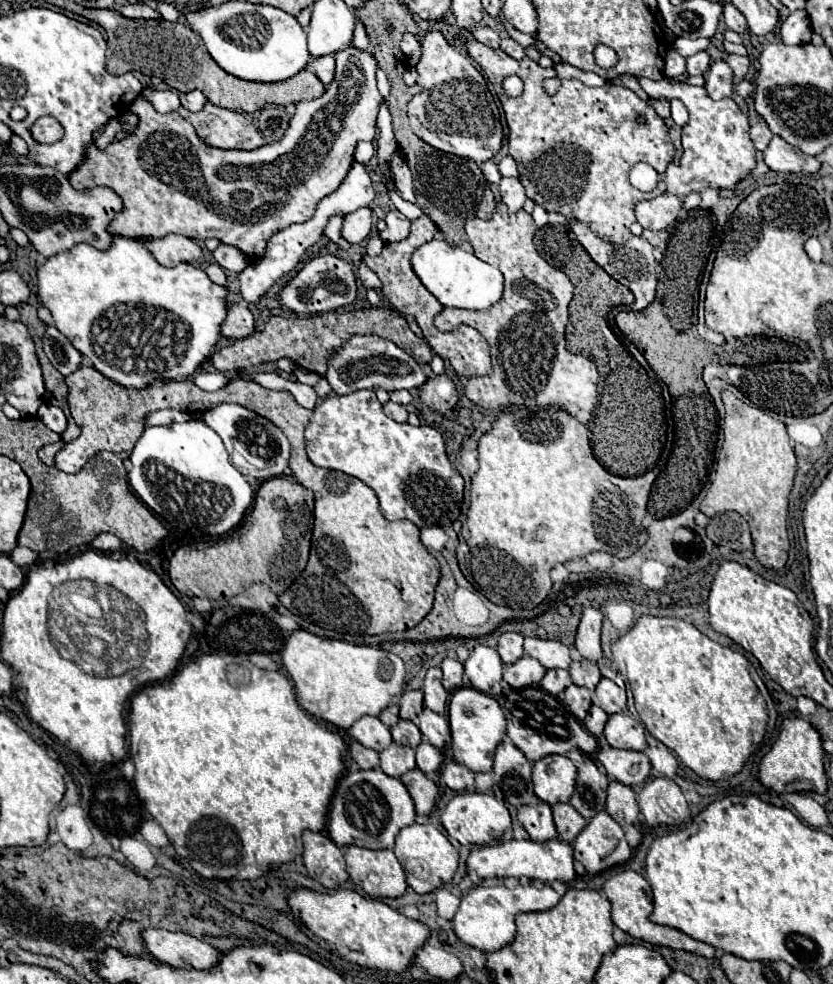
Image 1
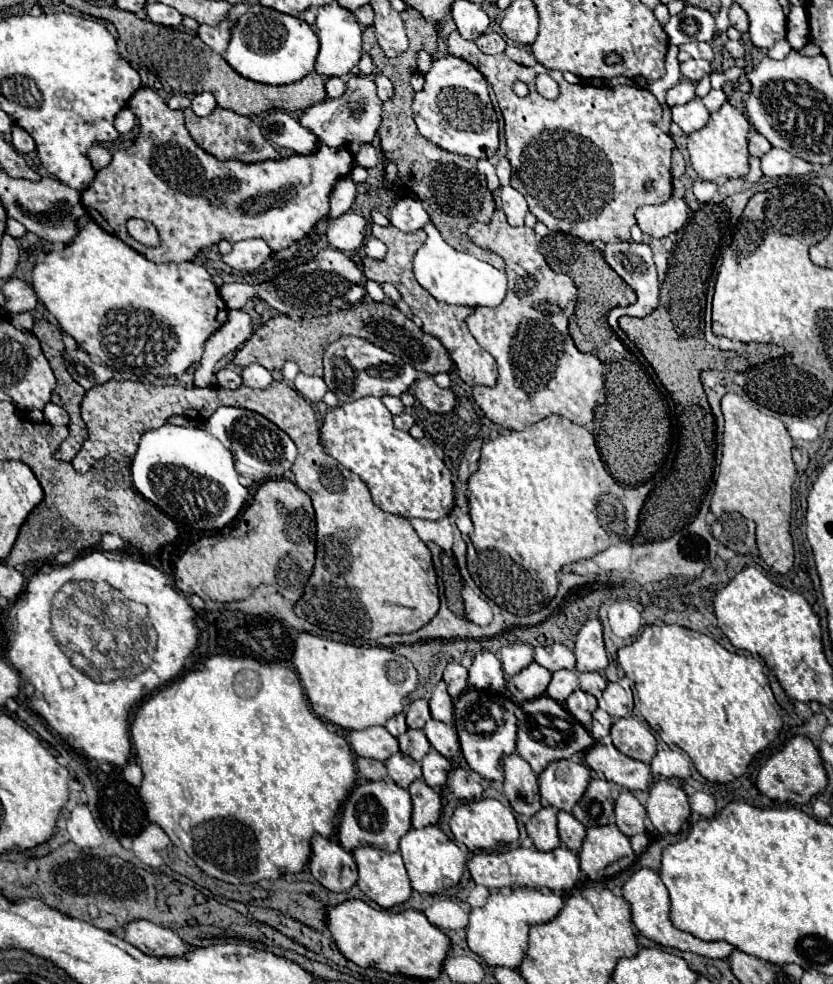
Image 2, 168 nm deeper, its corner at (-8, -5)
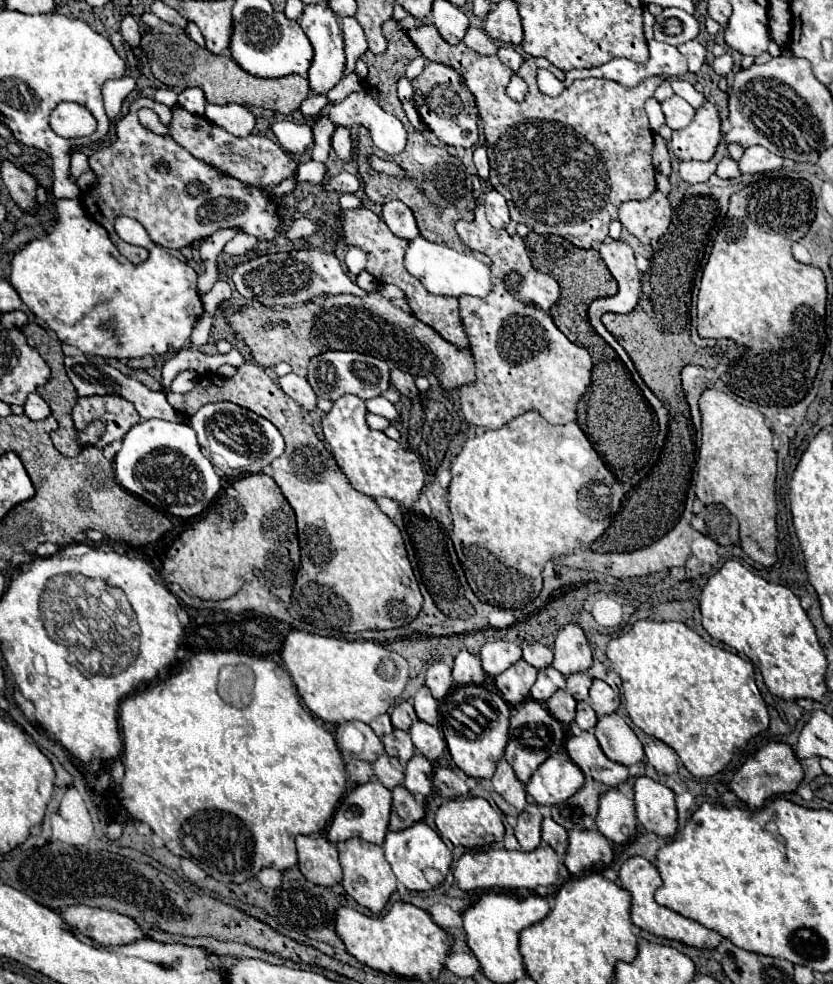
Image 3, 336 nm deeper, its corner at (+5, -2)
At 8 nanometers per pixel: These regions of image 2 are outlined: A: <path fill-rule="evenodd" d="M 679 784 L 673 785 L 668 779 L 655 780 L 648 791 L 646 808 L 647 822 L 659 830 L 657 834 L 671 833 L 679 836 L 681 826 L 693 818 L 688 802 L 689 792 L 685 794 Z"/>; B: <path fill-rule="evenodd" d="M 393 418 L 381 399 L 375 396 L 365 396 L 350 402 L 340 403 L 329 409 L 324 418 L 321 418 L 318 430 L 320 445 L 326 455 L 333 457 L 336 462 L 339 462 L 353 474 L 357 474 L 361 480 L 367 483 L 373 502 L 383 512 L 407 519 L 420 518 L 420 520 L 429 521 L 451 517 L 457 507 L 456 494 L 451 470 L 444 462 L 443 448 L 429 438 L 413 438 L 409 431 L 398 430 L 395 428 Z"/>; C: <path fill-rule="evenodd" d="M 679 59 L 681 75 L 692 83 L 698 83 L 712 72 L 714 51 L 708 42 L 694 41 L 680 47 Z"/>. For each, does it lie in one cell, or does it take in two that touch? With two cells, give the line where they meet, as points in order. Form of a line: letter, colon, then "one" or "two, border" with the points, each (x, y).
A: one
B: one
C: two, border (683, 59), (693, 57), (711, 61)

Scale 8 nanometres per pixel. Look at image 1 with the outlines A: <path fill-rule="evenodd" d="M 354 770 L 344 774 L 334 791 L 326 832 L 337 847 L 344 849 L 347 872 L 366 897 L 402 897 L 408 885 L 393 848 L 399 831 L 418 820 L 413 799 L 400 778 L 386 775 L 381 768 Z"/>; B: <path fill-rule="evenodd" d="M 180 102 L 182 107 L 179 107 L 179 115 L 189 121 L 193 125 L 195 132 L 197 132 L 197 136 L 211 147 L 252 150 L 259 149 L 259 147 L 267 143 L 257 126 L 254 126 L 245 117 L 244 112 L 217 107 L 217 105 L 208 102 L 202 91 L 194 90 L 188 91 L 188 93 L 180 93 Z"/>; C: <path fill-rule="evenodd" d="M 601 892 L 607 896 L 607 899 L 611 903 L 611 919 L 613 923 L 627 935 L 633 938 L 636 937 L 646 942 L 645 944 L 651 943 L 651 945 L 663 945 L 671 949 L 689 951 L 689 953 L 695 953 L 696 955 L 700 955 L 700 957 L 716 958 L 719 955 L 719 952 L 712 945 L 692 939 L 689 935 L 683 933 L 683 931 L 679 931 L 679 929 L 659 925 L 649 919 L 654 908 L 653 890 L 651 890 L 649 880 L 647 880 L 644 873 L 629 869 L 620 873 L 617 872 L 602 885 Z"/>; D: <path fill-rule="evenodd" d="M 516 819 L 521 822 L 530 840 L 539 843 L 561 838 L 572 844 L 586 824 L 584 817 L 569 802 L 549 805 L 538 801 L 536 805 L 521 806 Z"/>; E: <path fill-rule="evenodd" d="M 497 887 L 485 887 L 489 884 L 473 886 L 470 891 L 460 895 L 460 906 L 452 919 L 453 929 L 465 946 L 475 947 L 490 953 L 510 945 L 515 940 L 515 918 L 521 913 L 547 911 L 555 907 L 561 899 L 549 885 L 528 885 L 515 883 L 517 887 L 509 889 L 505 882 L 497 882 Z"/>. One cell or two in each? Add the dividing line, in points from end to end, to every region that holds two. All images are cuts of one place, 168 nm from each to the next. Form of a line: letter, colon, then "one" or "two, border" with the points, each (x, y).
A: two, border (344, 849), (350, 844), (355, 844), (366, 848), (390, 848), (392, 850)
B: two, border (208, 102), (198, 111), (191, 111), (182, 106)
C: one
D: two, border (552, 805), (550, 807), (552, 820), (559, 837)
E: one

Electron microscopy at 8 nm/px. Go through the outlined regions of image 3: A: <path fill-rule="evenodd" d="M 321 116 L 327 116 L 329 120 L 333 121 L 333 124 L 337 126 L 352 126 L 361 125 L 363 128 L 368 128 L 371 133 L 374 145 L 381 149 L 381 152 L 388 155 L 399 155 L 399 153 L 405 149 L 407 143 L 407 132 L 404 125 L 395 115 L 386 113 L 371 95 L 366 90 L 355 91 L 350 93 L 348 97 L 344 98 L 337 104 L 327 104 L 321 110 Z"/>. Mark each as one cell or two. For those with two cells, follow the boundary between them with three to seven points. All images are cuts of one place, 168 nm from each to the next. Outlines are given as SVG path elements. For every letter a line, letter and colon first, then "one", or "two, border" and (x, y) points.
A: one

